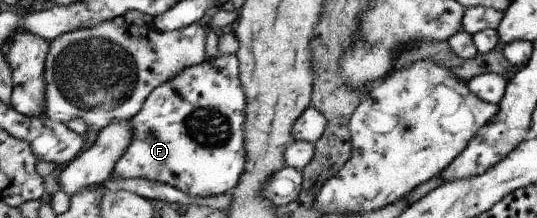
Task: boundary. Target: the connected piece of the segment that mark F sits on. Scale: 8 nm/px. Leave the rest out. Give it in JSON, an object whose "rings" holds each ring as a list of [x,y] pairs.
{"rings":[[[230,54],[228,57],[220,56],[206,59],[199,65],[186,67],[184,71],[180,71],[179,75],[172,77],[170,81],[162,83],[148,95],[147,101],[144,103],[143,109],[130,121],[134,131],[132,131],[132,143],[126,147],[126,151],[122,153],[122,157],[116,161],[110,179],[134,179],[134,178],[148,178],[152,181],[159,181],[176,189],[180,189],[182,193],[188,193],[193,197],[215,197],[224,193],[230,193],[236,187],[236,183],[240,179],[241,173],[244,171],[245,166],[245,149],[244,149],[244,120],[245,120],[245,107],[247,101],[243,87],[239,78],[239,59]]]}

